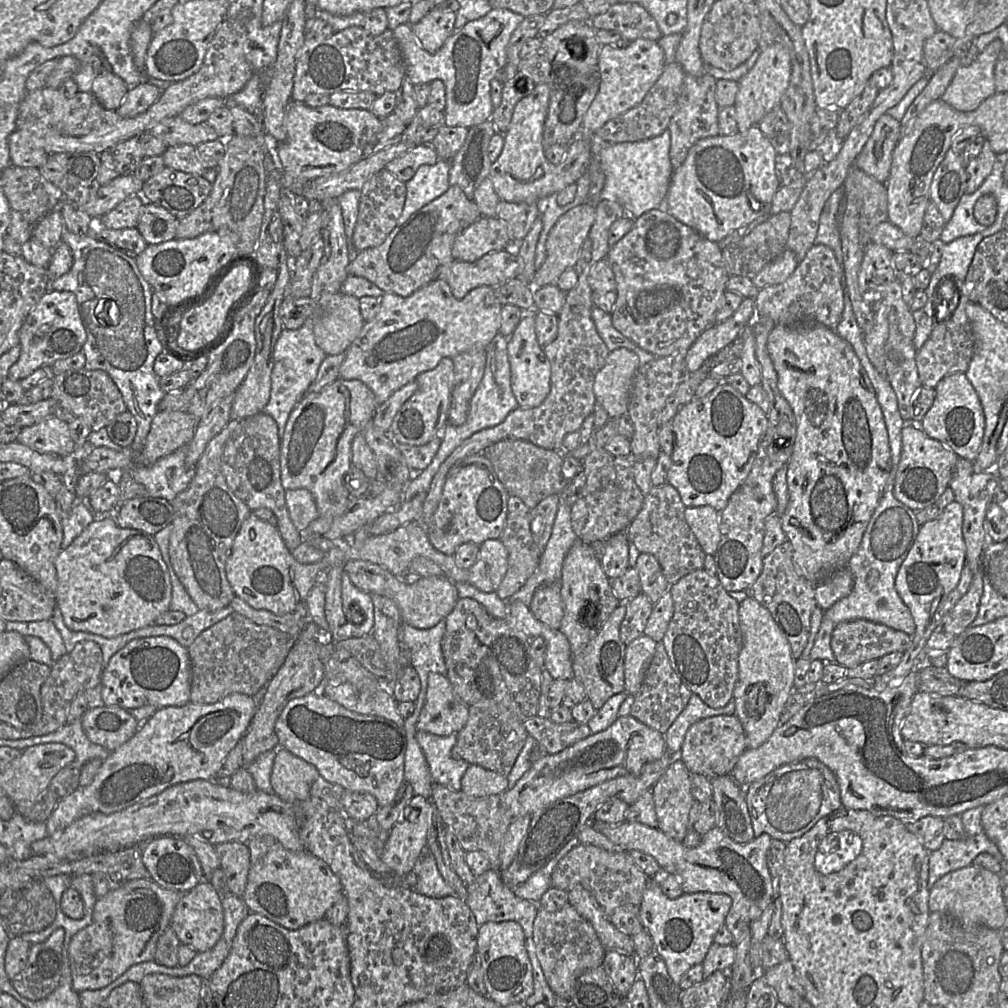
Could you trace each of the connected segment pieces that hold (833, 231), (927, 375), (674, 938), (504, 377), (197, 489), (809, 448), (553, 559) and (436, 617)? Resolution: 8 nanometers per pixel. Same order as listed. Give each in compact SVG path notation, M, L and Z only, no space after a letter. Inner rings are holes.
M843 187L836 189L826 201L822 210L814 244L823 244L831 248L836 260L843 269L843 255L838 230L838 210L844 192Z
M962 284L960 292L960 302L944 320L936 320L939 312L940 302L938 303L933 329L930 336L916 351L916 366L922 387L935 388L938 382L944 377L953 373L964 373L968 369L974 352L974 336L970 321L966 314L966 306L970 302L967 291Z
M650 878L643 892L640 920L643 929L651 935L655 948L664 959L668 973L677 986L689 968L703 962L731 905L731 897L722 893L683 893L676 899L670 899L662 892L658 878Z
M498 334L485 348L486 364L483 377L475 390L470 403L466 421L460 426L447 423L440 434L441 443L431 463L423 471L414 473L403 488L403 501L408 501L420 493L426 493L440 465L465 439L474 433L500 424L507 415L518 407L511 389L511 371L508 358L508 337Z
M230 420L225 428L209 441L195 466L195 475L191 483L171 502L174 509L169 542L169 556L172 567L198 608L210 612L229 606L232 599L236 596L226 576L226 561L242 523L252 512L230 490L221 472L220 465L224 445L240 421Z
M821 324L776 325L768 336L767 351L777 372L778 389L791 407L796 428L793 452L787 464L788 503L781 515L782 529L787 540L793 545L793 562L797 572L817 584L826 580L836 570L846 567L850 558L857 551L868 522L881 500L891 470L887 429L875 391L853 347L835 330Z
M558 496L558 508L551 535L541 554L538 567L525 584L506 600L507 604L520 601L528 607L538 588L560 583L564 559L579 538L571 526L570 505L567 505L562 496Z
M348 560L342 568L355 587L367 594L379 594L393 600L398 607L401 622L414 628L428 629L434 627L451 613L459 599L455 583L446 577L421 577L408 585L401 578L368 561Z

